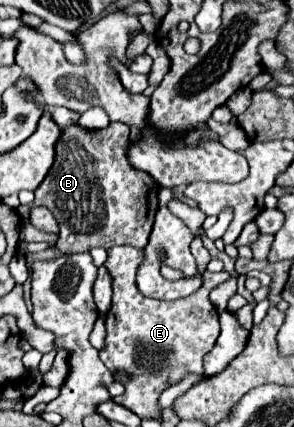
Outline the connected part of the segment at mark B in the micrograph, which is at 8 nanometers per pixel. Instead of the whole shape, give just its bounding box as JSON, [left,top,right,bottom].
[18,122,160,254]

